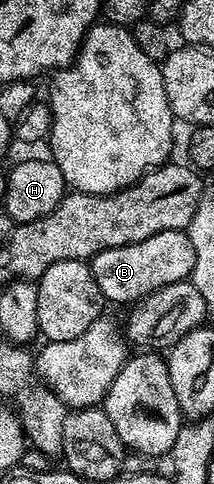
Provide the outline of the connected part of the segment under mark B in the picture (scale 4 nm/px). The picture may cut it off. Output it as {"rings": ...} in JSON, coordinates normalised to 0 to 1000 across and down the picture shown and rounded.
{"rings":[[[752,475],[752,483],[678,492],[678,500],[621,500],[603,508],[528,508],[472,517],[425,531],[416,543],[486,622],[505,630],[612,632],[771,591],[808,591],[879,576],[907,539],[902,500],[883,500],[869,477]]]}

